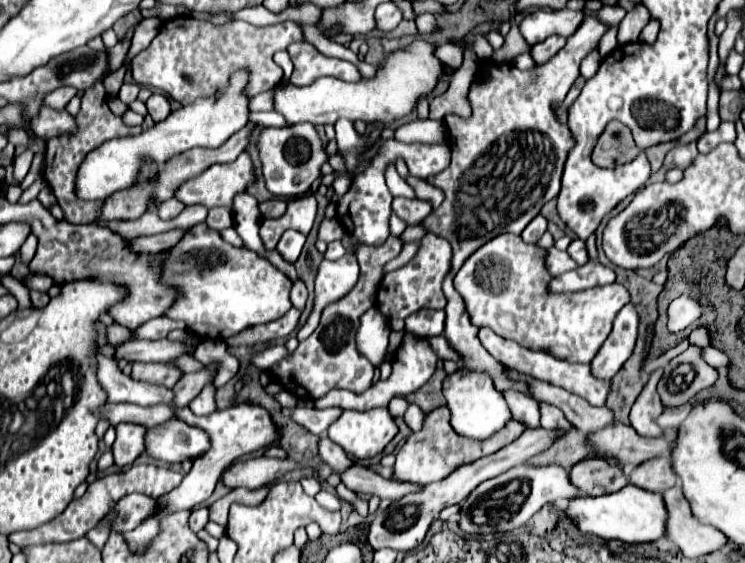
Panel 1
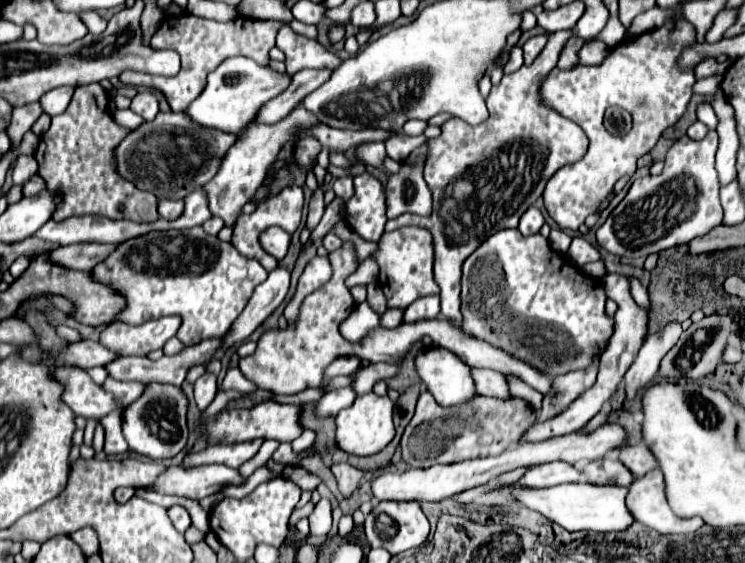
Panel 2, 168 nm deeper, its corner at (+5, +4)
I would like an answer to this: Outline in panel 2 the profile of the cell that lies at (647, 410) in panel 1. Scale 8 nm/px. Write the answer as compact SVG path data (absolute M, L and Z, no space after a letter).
M668 323L668 327L664 327L660 333L646 337L634 363L624 375L628 399L638 397L654 381L662 357L678 343L680 333L682 333L682 327L678 323Z

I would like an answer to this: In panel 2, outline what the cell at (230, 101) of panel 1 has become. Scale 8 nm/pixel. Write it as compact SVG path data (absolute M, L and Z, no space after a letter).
M230 57L224 59L210 75L204 91L190 103L186 115L200 127L218 129L224 133L238 133L240 127L248 125L266 101L274 95L280 95L290 83L288 75L280 75L274 69L260 67L254 59L248 57Z

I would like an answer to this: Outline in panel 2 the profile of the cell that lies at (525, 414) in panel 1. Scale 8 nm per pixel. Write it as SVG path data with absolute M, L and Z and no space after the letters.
M472 369L474 371L474 381L476 381L476 387L478 387L478 393L484 395L484 397L496 397L496 399L510 399L510 391L508 391L508 383L506 383L506 377L504 375L498 375L498 371L478 371L478 369Z

